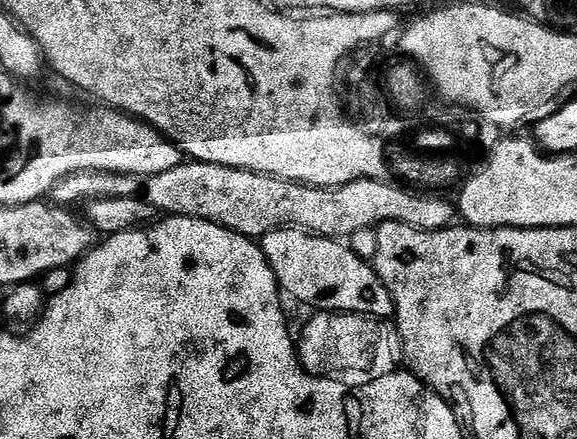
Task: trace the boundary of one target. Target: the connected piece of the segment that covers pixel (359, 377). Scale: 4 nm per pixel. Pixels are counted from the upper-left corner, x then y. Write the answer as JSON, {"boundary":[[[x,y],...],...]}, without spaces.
{"boundary":[[[320,310],[312,314],[312,317],[305,322],[304,329],[298,332],[298,351],[300,364],[311,376],[347,378],[357,385],[369,384],[378,378],[386,378],[386,374],[397,371],[402,360],[400,331],[397,330],[395,323],[384,318],[361,316],[358,312]]]}

